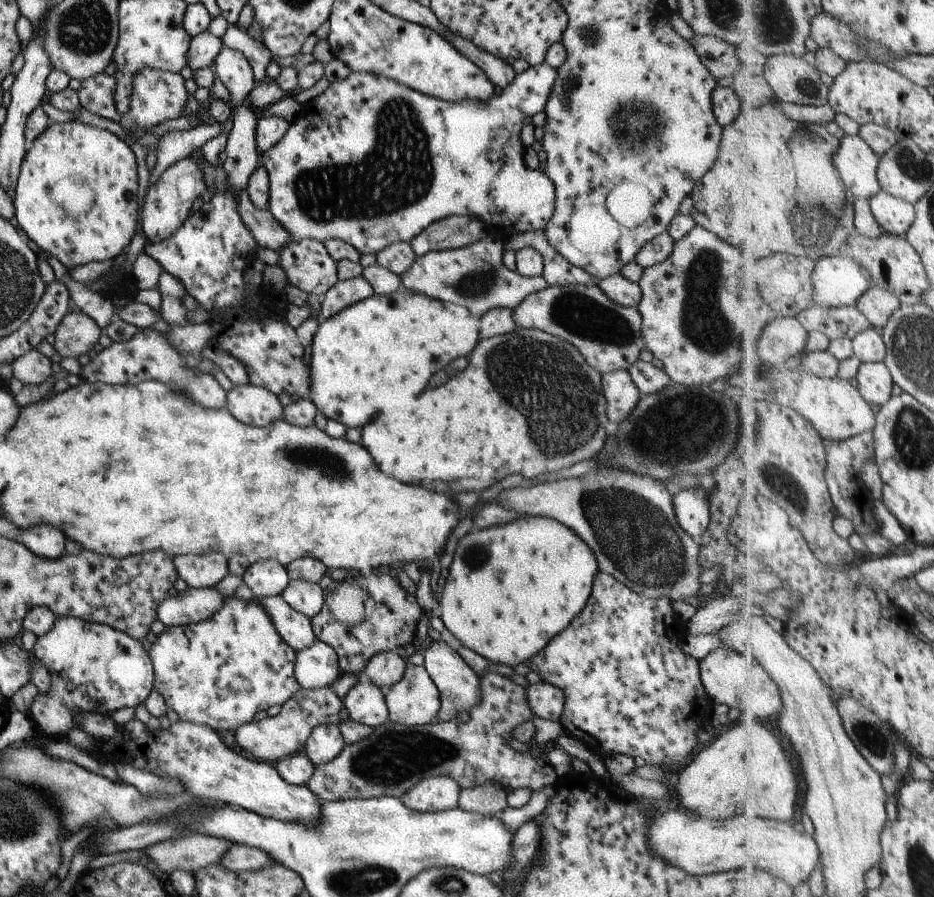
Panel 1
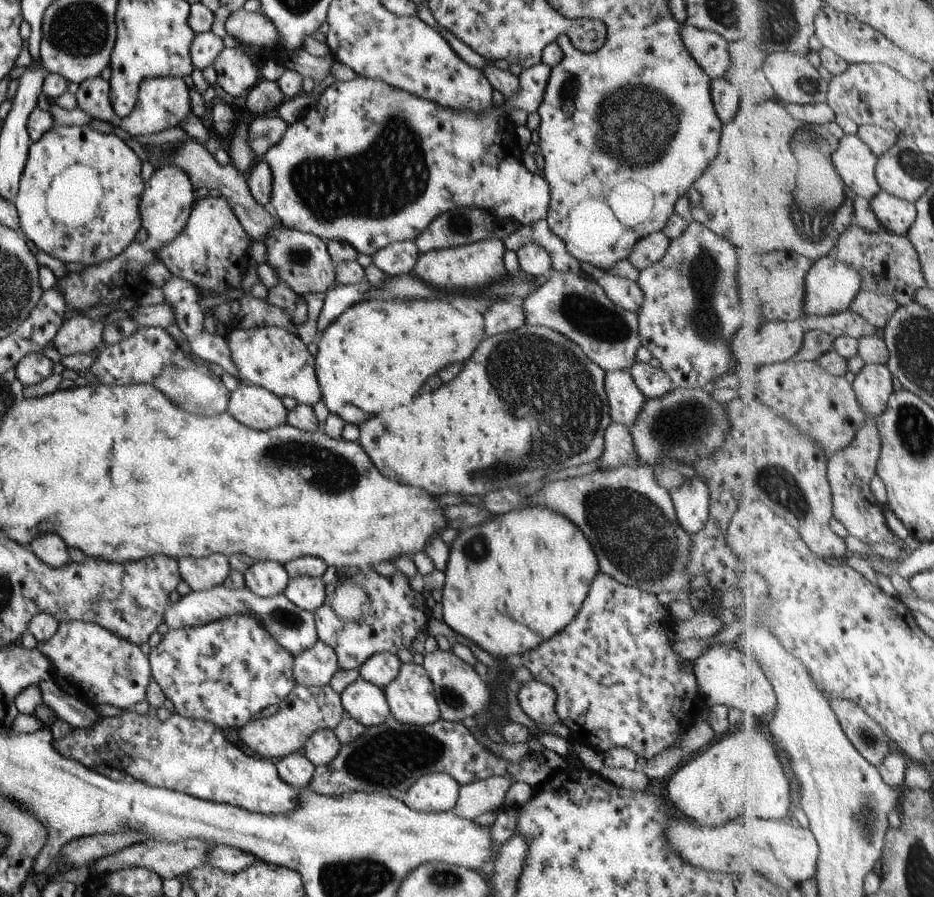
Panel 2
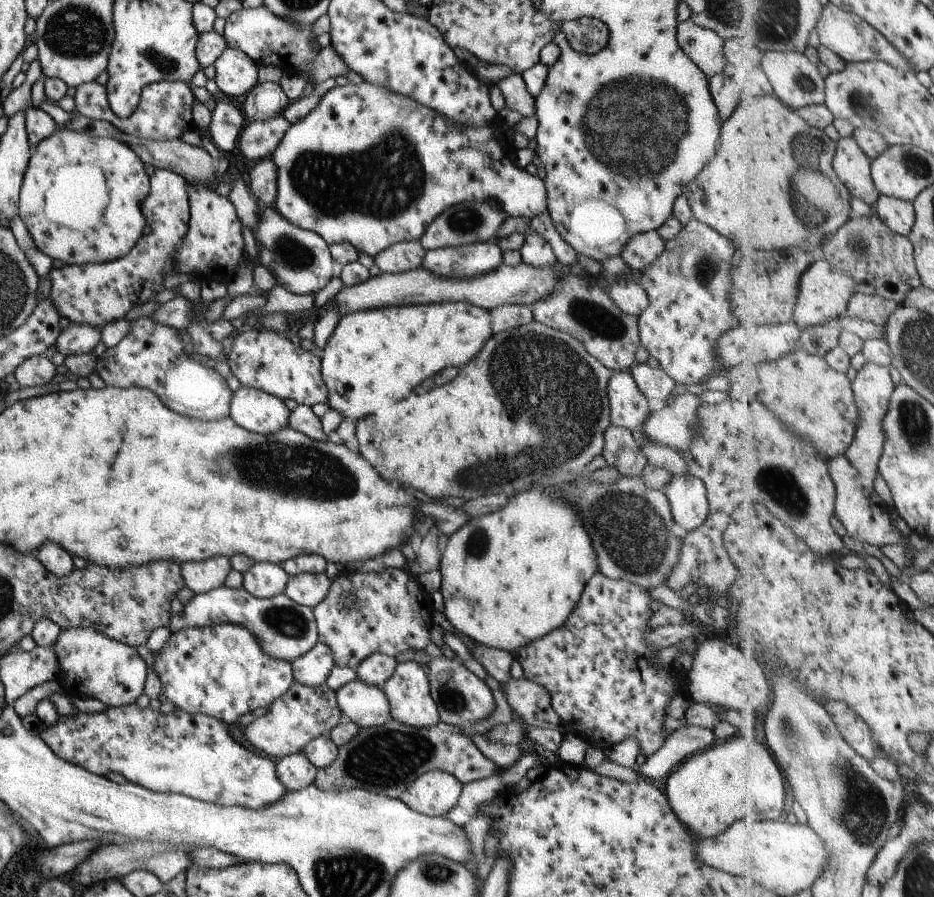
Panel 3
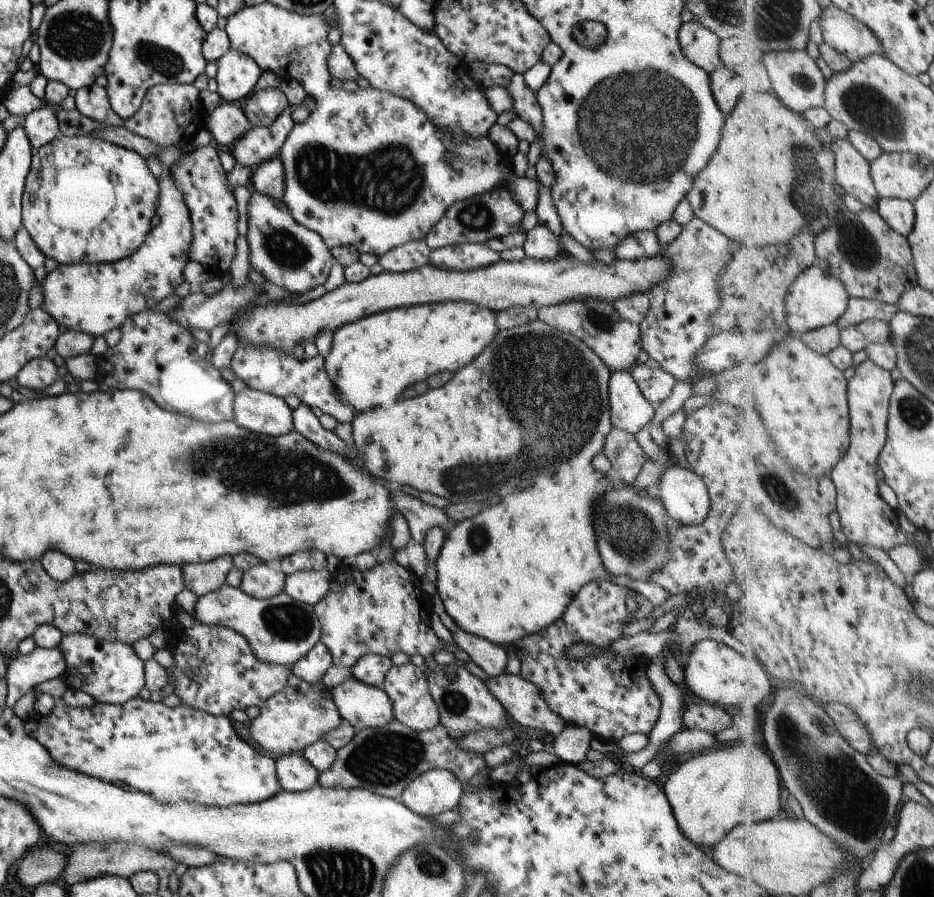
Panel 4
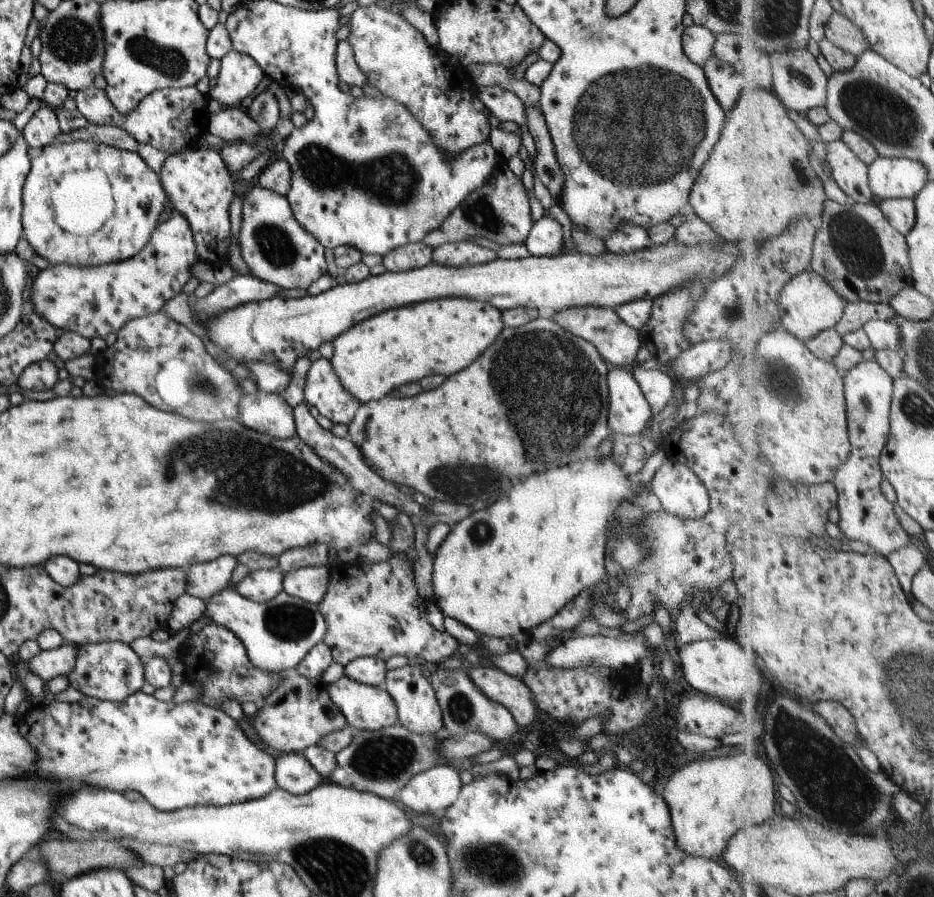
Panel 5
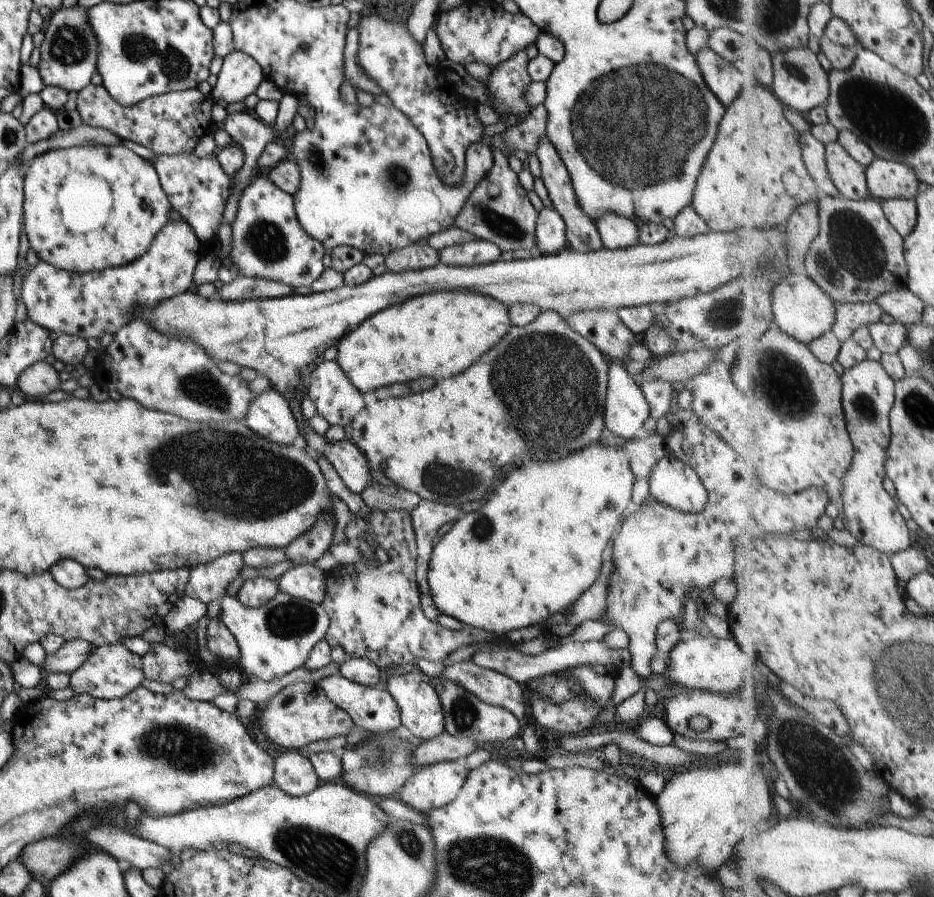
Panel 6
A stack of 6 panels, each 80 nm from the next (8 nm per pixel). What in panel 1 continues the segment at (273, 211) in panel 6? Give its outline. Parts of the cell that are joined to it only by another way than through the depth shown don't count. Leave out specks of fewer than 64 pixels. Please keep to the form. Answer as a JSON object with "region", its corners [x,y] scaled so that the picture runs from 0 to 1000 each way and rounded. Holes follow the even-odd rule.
{"region":[[[327,266],[320,270],[308,270],[307,274],[299,279],[298,285],[299,290],[293,293],[303,301],[308,315],[329,328],[347,328],[362,313],[360,293],[348,280],[346,271],[339,268]]]}

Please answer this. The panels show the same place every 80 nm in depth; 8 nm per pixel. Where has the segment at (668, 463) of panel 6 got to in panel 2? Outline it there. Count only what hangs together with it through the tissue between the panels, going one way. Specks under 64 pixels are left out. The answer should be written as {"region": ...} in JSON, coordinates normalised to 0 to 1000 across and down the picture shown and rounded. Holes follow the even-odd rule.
{"region":[[[739,530],[717,551],[727,586],[739,598],[754,588],[758,576],[756,540]]]}

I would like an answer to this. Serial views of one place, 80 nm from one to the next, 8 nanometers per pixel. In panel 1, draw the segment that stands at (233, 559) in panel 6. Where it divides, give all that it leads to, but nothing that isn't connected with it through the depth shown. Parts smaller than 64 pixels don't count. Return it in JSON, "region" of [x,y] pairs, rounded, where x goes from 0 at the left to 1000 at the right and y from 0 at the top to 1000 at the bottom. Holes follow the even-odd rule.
{"region":[[[202,618],[184,624],[188,640],[200,654],[218,657],[229,654],[244,639],[244,623],[239,618]]]}

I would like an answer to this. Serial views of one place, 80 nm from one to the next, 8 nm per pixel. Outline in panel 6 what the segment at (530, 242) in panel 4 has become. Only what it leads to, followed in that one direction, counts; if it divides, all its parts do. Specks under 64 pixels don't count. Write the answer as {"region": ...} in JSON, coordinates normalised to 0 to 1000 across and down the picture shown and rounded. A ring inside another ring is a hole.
{"region":[[[579,232],[574,241],[572,265],[574,283],[593,283],[606,276],[606,255],[600,240],[590,232]]]}

